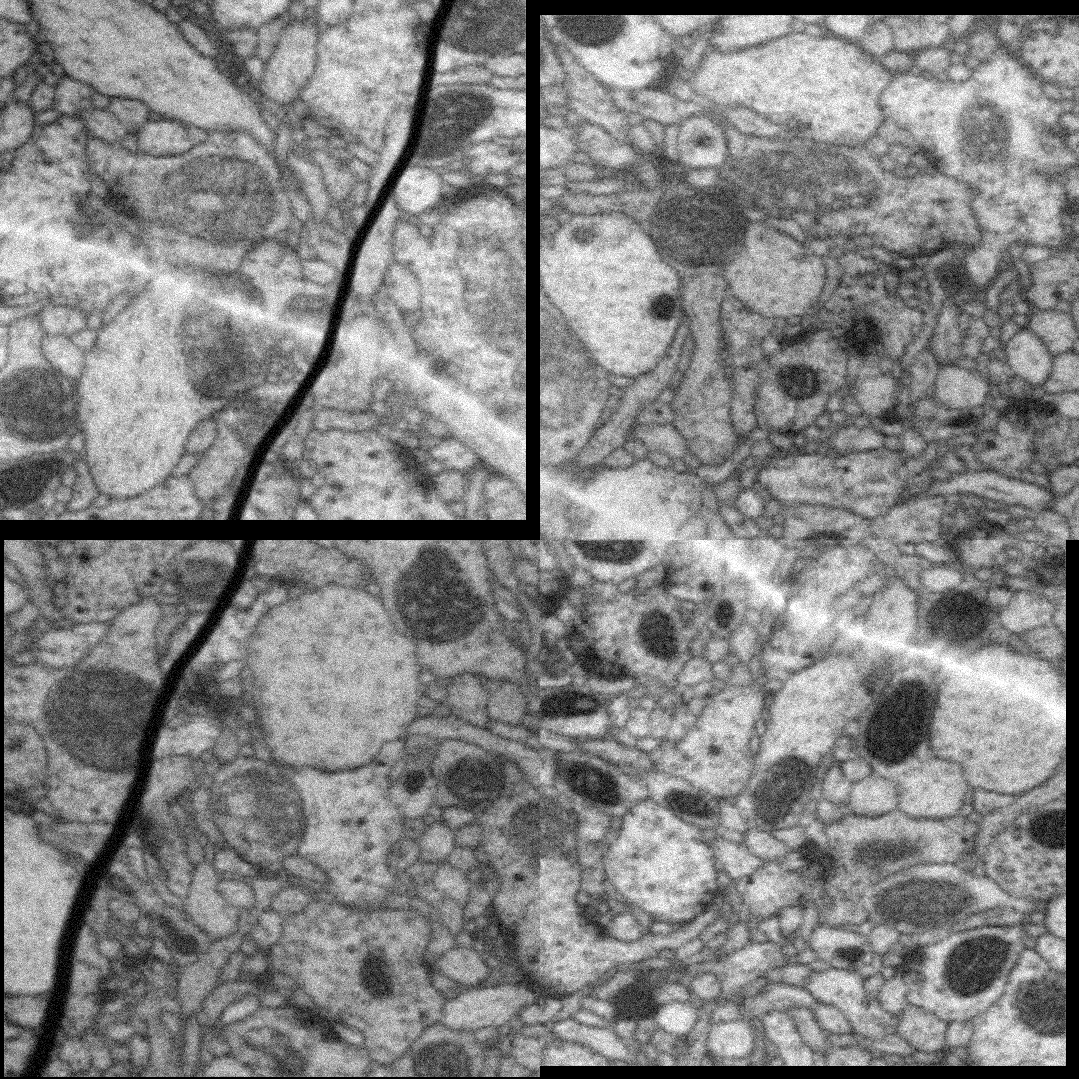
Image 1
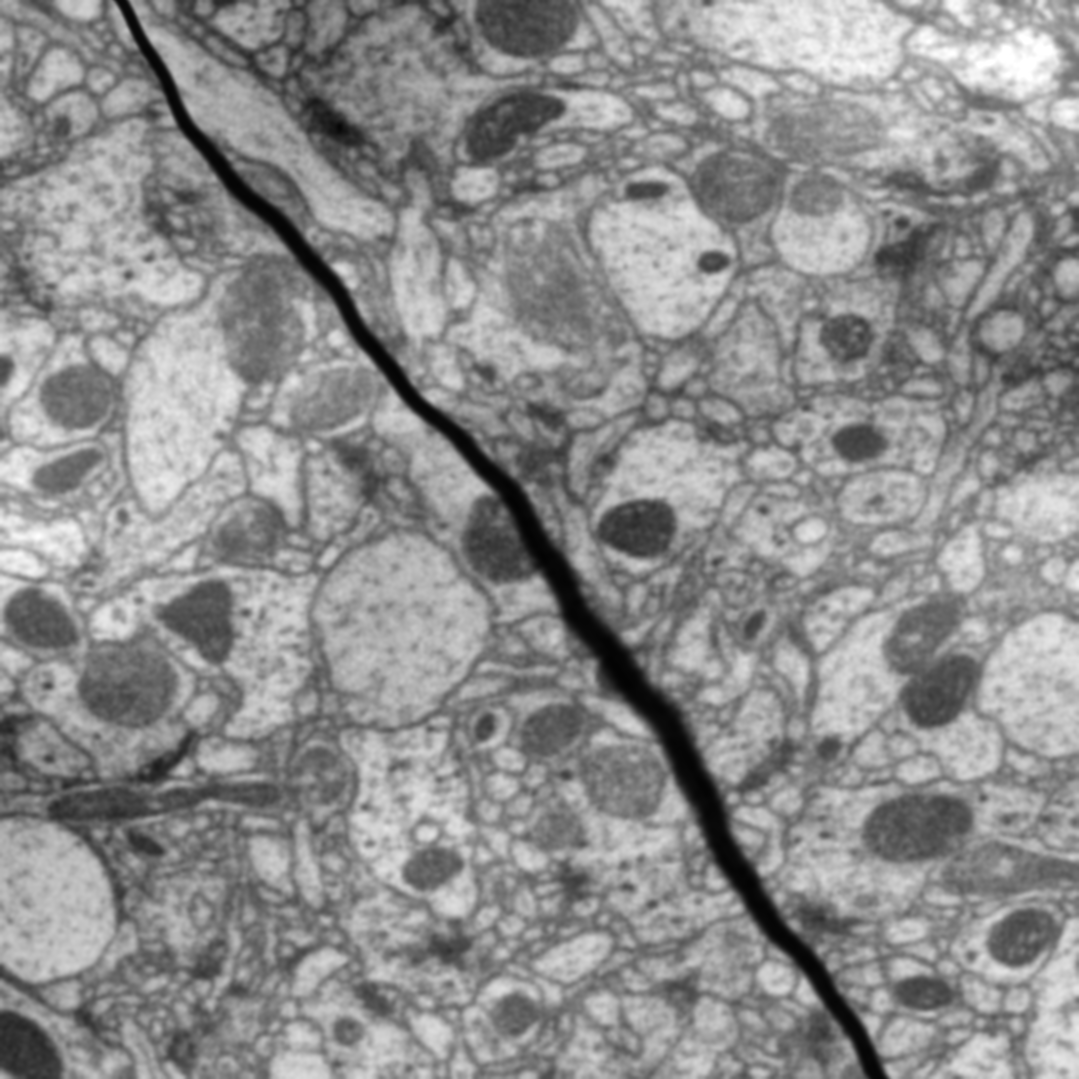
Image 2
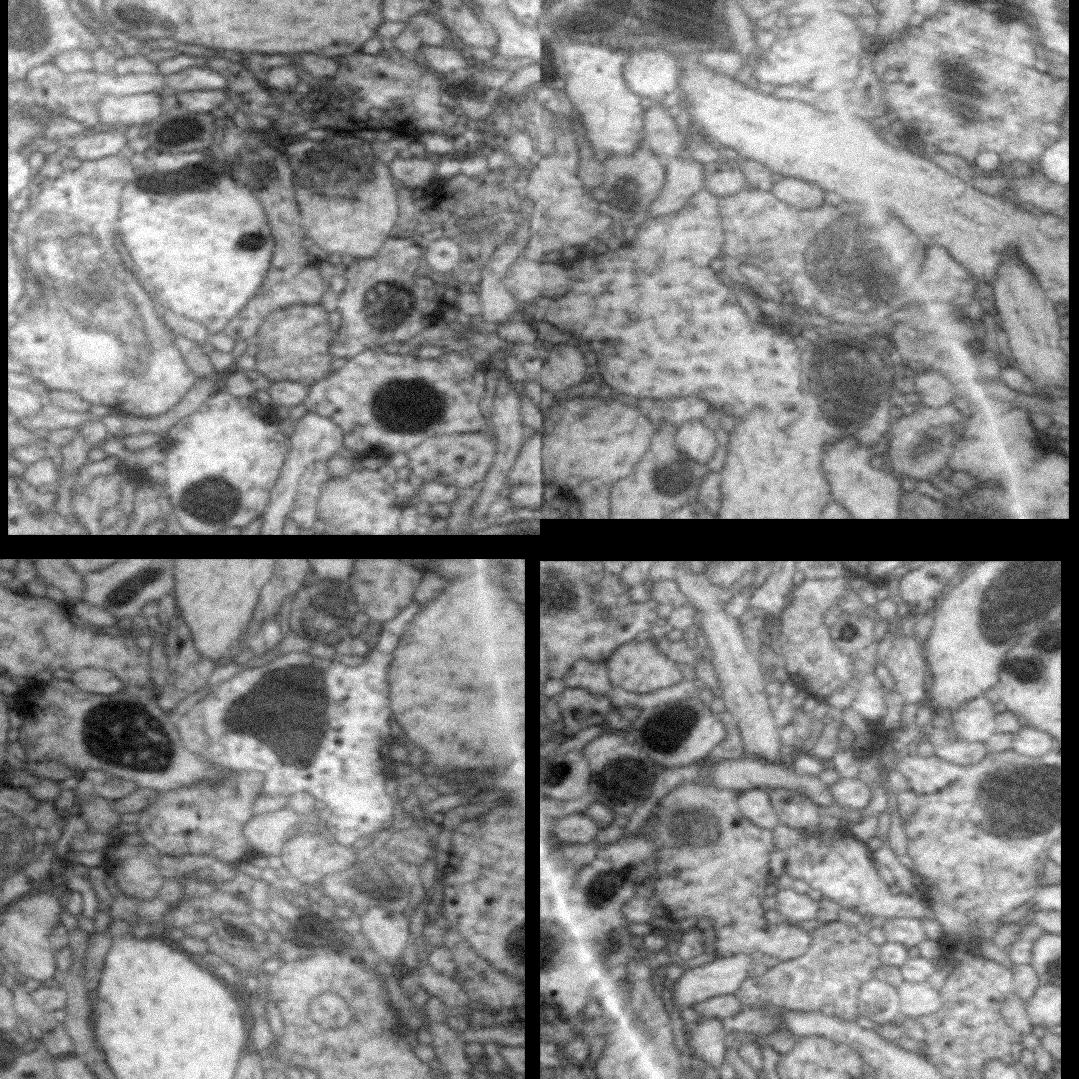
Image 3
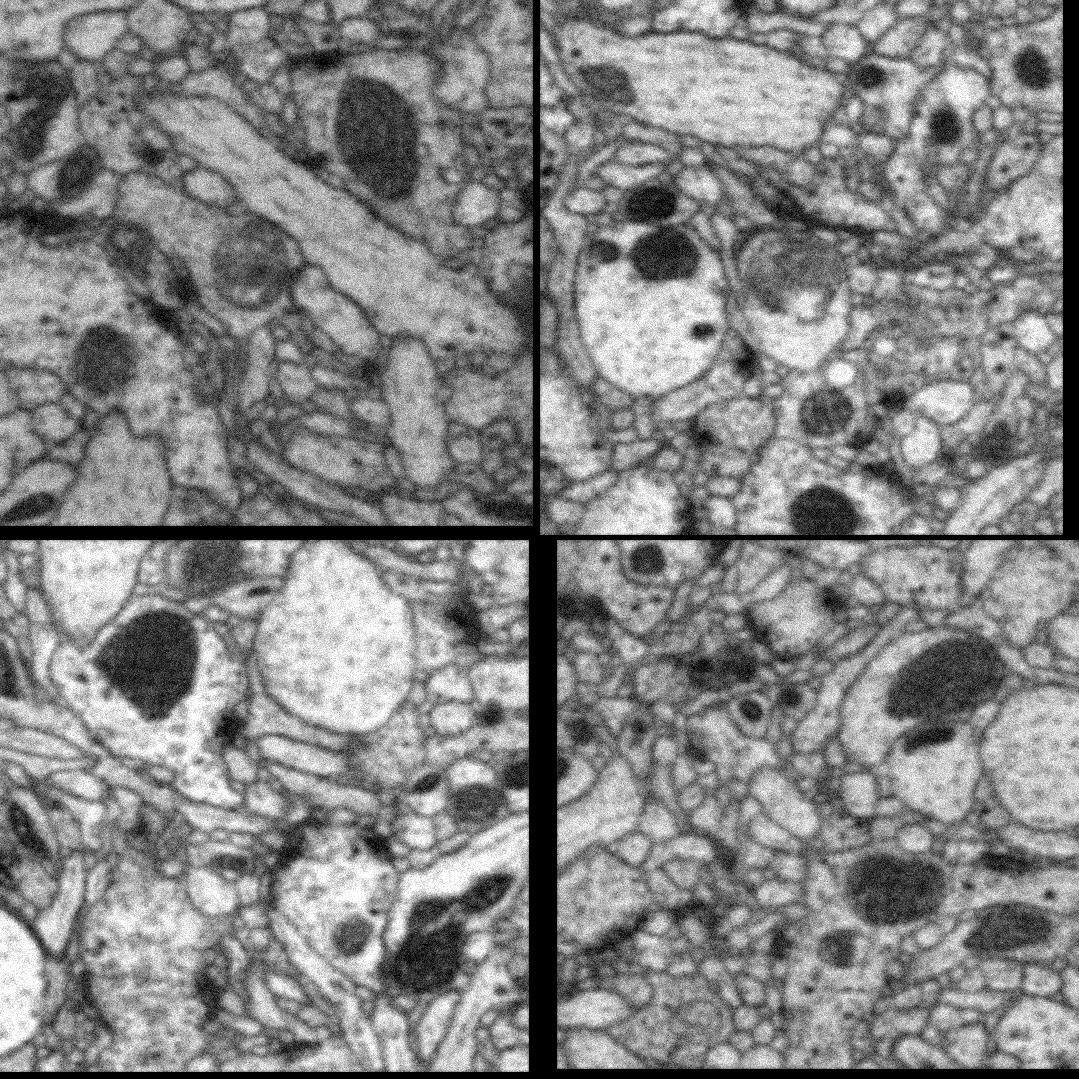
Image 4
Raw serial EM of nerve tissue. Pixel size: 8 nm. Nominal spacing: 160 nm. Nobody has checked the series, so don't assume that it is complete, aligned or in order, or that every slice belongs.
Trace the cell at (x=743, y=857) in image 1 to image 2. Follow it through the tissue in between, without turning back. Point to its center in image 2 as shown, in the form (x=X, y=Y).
(x=748, y=838)

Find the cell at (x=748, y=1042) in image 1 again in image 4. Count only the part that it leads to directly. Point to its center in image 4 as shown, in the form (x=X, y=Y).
(x=762, y=1064)

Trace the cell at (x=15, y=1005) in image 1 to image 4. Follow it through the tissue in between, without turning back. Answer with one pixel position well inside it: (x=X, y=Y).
(x=18, y=1066)

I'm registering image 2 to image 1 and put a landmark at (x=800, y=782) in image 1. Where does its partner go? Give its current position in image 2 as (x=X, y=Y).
(x=837, y=763)

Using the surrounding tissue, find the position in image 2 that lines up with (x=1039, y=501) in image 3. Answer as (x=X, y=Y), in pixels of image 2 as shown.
(x=448, y=482)

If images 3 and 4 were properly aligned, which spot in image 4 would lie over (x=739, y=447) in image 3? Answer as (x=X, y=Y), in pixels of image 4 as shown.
(x=99, y=421)

